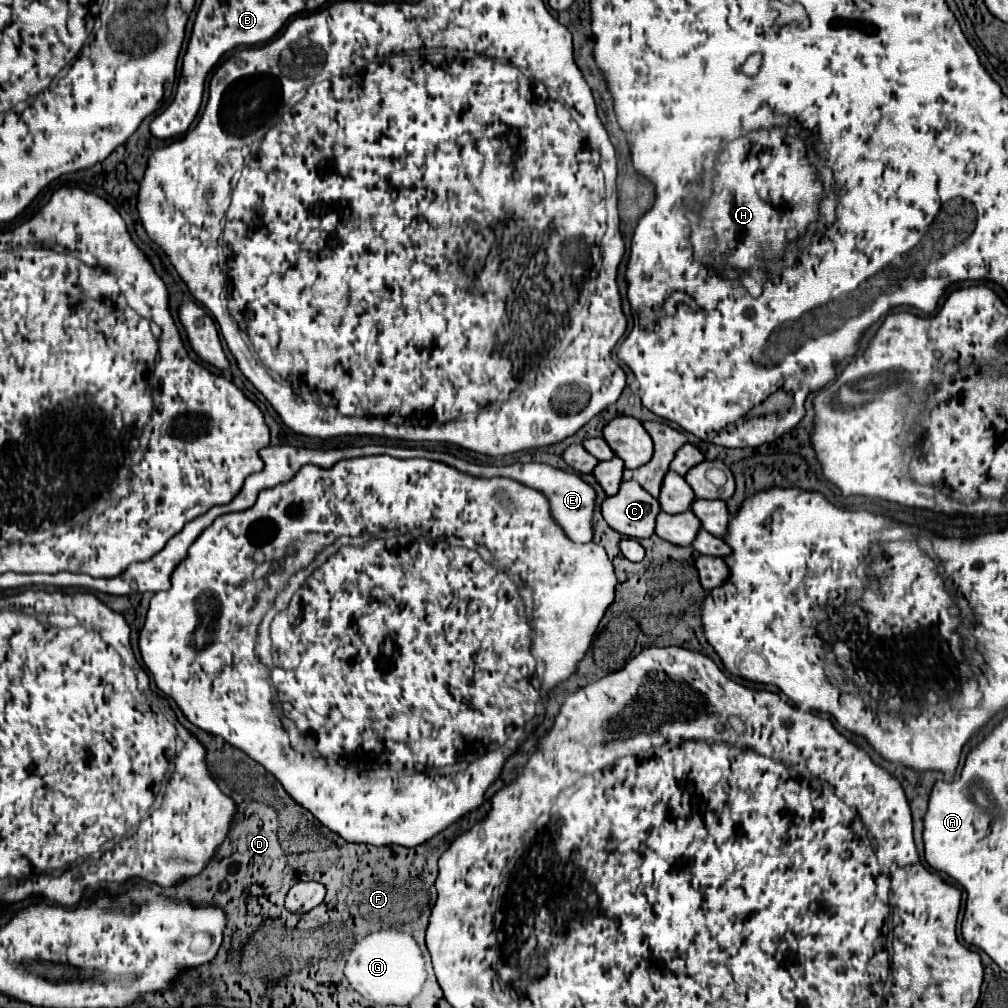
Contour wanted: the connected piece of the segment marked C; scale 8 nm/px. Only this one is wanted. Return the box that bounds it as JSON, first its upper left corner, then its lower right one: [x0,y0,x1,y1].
[602,482,660,538]

